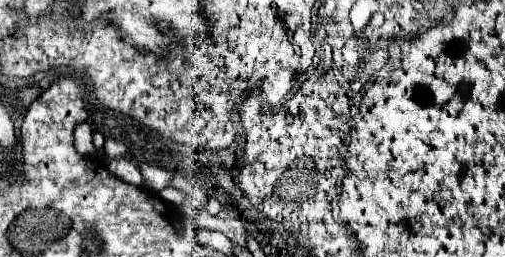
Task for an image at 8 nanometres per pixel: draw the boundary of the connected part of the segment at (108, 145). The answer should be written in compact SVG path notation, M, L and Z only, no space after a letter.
M105 140L105 152L107 152L107 158L125 158L127 156L127 148L117 142L117 140Z

